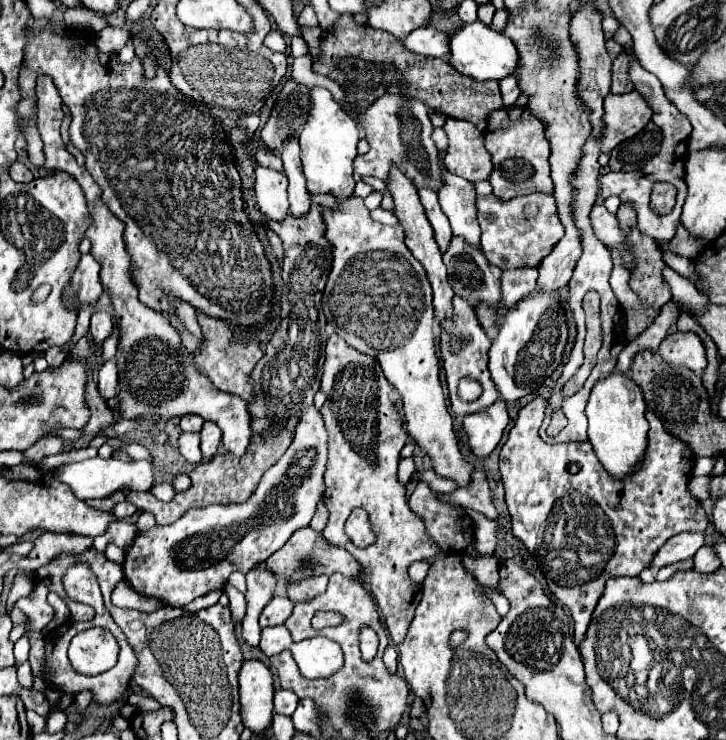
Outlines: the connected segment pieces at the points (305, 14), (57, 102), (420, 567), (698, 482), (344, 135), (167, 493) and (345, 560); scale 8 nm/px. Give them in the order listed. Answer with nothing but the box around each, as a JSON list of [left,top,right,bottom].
[[297,5,319,27],[37,75,251,457],[409,561,429,585],[689,476,710,501],[301,87,361,199],[151,483,175,501],[267,527,359,583]]

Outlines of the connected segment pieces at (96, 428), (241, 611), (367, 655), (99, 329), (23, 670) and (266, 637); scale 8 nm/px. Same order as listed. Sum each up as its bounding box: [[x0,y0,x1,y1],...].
[[75,371,113,449],[223,583,245,623],[361,629,377,661],[89,311,113,343],[17,663,33,689],[259,625,293,657]]

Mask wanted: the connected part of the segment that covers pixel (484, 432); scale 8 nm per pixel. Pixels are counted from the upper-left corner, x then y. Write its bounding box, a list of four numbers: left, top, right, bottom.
[463,399,509,457]

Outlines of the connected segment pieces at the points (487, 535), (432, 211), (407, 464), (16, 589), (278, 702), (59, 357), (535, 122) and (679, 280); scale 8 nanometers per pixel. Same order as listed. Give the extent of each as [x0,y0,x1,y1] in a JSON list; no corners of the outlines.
[[463,507,497,555],[419,189,451,251],[399,457,415,483],[7,571,33,609],[273,689,299,715],[45,347,69,367],[485,107,553,201],[665,267,709,313]]

